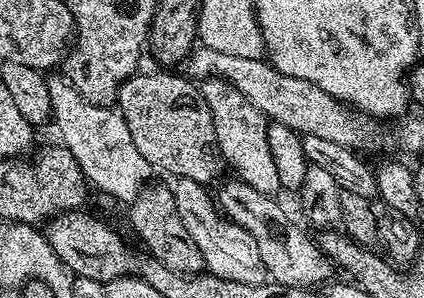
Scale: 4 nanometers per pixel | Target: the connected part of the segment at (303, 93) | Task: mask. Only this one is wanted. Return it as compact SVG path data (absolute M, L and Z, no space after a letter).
M193 48L186 58L188 70L187 76L192 79L207 79L220 77L223 81L229 81L269 122L277 121L294 132L301 135L310 133L322 135L322 139L330 139L347 149L363 150L363 145L372 141L373 118L358 109L342 105L334 95L326 95L322 87L318 87L312 81L306 79L294 79L294 75L282 75L273 65L264 59L241 59L238 55L222 55L222 51Z

